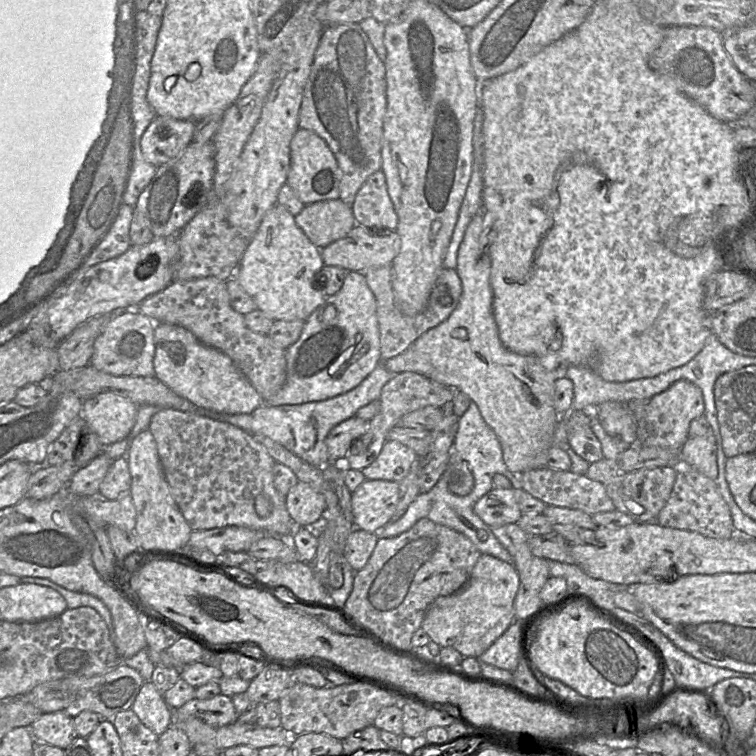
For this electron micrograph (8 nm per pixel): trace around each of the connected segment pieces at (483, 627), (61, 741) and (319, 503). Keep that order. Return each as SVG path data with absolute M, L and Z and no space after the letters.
M482 554L468 581L458 591L439 596L430 604L421 628L441 648L452 647L464 657L478 658L514 621L514 600L519 584L513 563Z
M62 711L42 713L32 724L31 732L38 742L66 749L78 737L73 718Z
M299 481L285 496L287 511L295 524L316 527L326 516L326 501L323 494L309 484Z

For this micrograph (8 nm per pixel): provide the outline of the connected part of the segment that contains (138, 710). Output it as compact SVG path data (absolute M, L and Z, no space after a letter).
M144 682L131 709L158 736L173 724L173 710L152 682Z

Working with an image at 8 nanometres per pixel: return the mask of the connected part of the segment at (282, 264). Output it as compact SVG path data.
M276 204L263 216L233 277L253 299L257 309L272 320L306 320L326 298L320 287L324 266L320 250L298 227L294 216Z

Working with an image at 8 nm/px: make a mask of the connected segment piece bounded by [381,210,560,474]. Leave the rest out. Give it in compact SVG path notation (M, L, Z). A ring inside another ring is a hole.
M483 211L477 212L469 223L457 253L456 271L461 280L459 302L450 316L435 328L418 337L401 354L382 360L390 372L417 372L440 384L465 393L478 406L487 425L495 432L502 449L503 460L509 471L525 471L546 467L548 450L553 445L553 434L560 416L554 408L557 369L549 370L535 355L521 355L508 350L499 338L493 315L493 291L490 284L491 261L486 253L487 237L483 237Z

